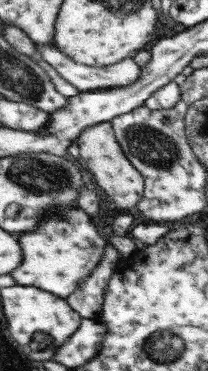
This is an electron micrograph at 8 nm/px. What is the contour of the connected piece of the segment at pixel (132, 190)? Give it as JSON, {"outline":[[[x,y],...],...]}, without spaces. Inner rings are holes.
{"outline":[[[103,121],[85,128],[78,139],[78,147],[97,185],[115,203],[116,207],[124,213],[127,213],[129,209],[138,209],[145,194],[144,177],[132,161],[128,160],[127,154],[117,139],[112,122]]]}

